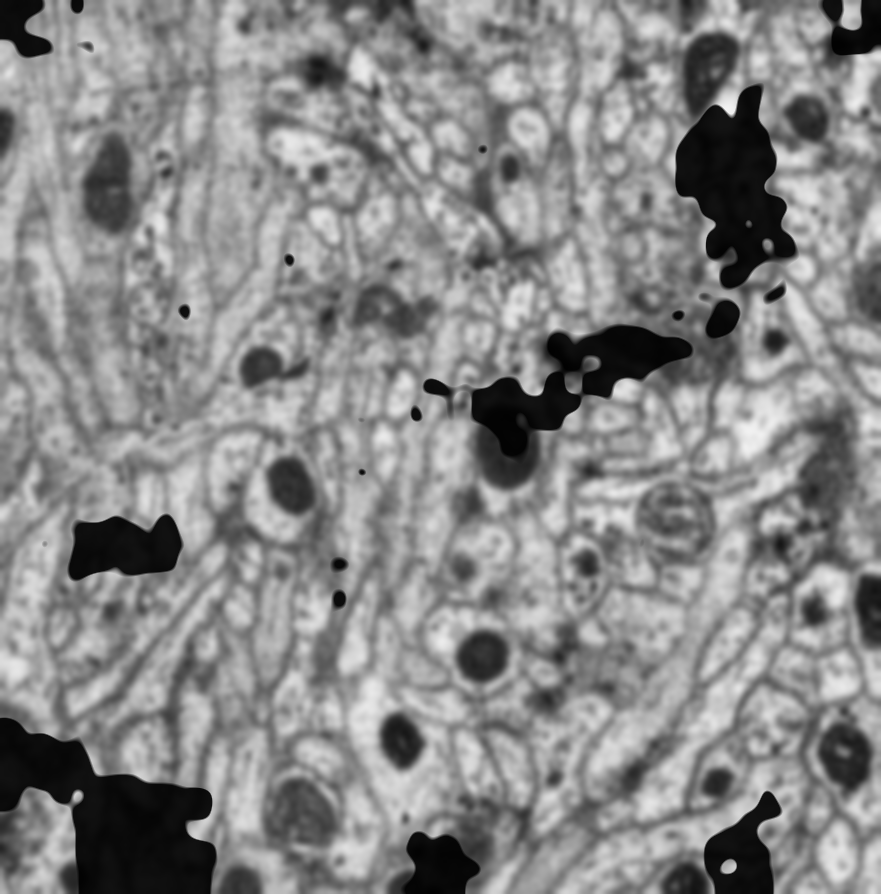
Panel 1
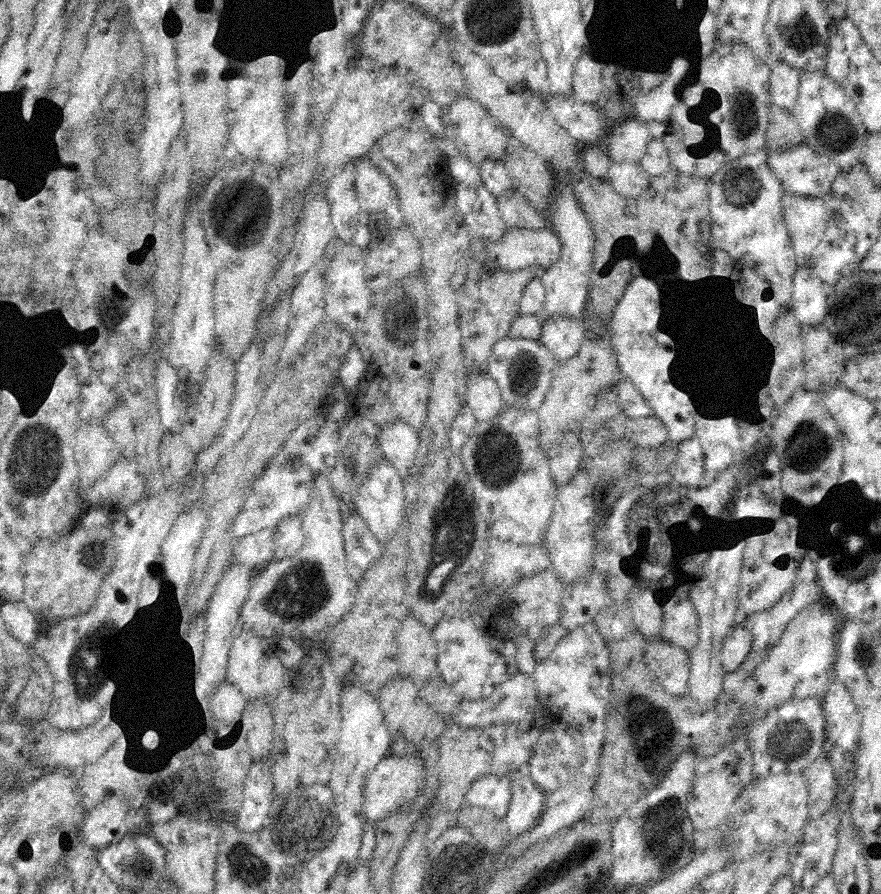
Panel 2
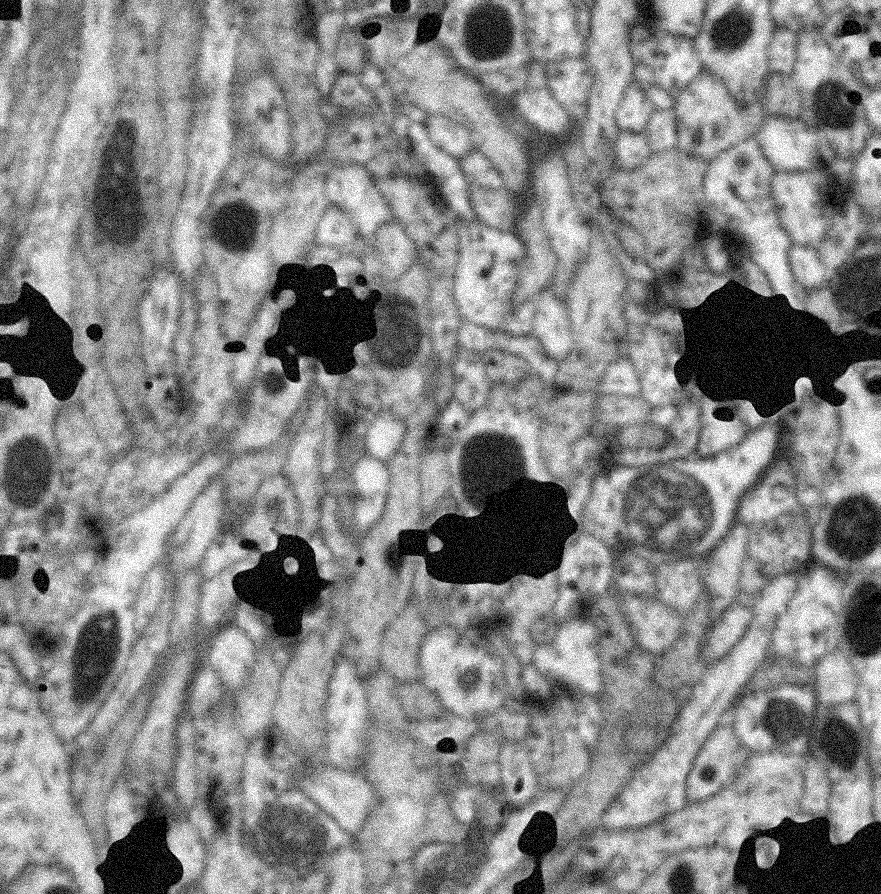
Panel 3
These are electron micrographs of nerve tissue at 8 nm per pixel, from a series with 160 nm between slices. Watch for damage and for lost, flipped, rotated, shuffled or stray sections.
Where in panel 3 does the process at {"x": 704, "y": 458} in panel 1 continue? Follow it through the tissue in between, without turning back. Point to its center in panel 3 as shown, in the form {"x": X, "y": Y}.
{"x": 722, "y": 428}

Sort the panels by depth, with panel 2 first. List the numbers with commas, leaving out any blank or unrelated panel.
2, 3, 1

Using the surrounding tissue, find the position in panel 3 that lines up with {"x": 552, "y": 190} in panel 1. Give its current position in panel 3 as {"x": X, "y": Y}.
{"x": 562, "y": 201}

